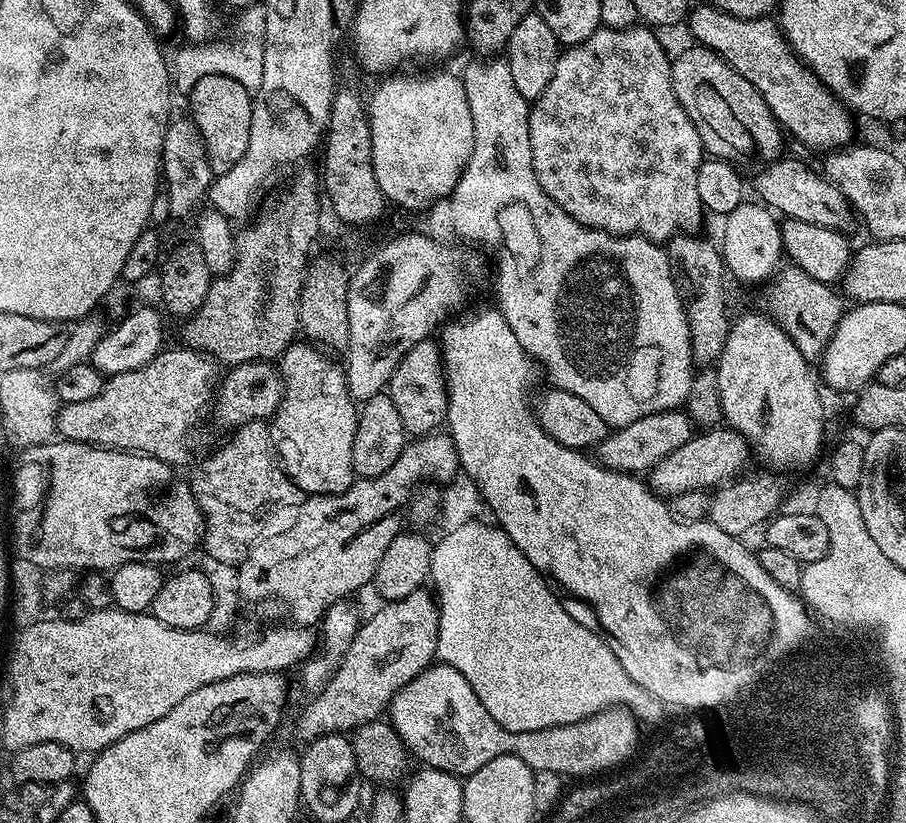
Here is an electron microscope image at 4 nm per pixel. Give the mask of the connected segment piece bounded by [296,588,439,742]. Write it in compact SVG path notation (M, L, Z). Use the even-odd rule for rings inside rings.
M427 589L415 591L406 598L385 601L380 607L382 608L361 623L348 651L339 664L335 665L331 680L301 710L300 717L296 720L296 732L301 736L301 741L317 740L331 732L348 734L371 720L381 719L382 713L392 701L392 695L435 661L439 607L435 597Z

